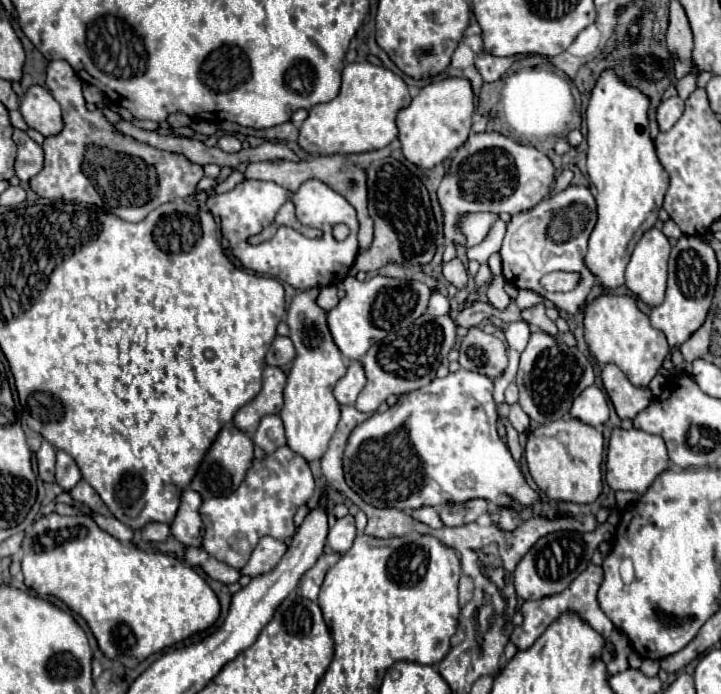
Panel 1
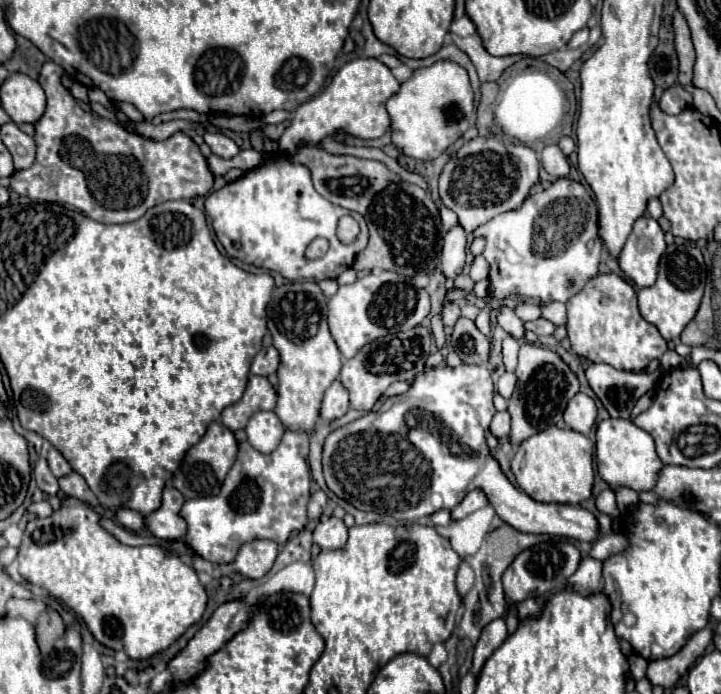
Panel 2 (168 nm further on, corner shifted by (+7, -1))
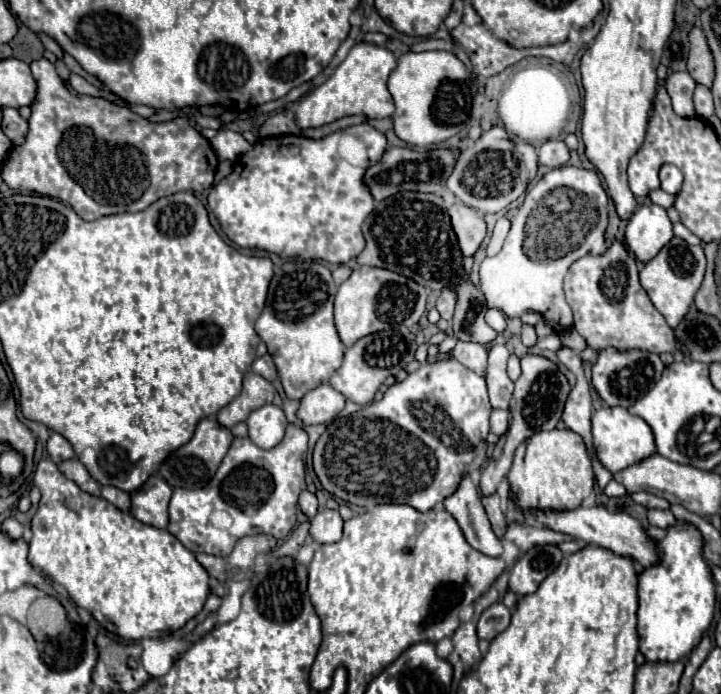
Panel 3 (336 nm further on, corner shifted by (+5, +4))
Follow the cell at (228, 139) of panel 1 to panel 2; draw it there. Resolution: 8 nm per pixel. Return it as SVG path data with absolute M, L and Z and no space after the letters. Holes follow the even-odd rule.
M206 132L204 142L212 148L214 154L218 154L222 158L234 158L240 152L238 144L232 138L228 138L228 136L220 134L220 132Z

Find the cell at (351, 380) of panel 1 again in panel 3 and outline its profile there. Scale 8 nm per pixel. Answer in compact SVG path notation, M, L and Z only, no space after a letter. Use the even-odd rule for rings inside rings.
M326 383L304 395L304 399L300 401L298 417L304 421L304 425L328 423L340 415L344 405L346 397L342 397L342 393Z

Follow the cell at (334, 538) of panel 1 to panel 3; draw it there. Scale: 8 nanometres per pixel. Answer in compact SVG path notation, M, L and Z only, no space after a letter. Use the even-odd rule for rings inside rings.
M320 511L312 519L310 535L316 543L336 543L342 537L342 517L338 511Z

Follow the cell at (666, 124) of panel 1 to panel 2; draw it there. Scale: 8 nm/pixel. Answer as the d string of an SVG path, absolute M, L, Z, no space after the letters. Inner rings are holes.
M678 82L672 84L670 88L666 88L660 98L660 108L666 114L680 114L682 110L686 110L690 106L692 106L692 94L688 88L680 86Z

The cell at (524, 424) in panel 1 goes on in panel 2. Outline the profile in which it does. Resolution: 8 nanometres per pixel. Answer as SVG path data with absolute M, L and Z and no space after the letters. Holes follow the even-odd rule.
M496 412L492 418L492 424L490 424L492 436L496 436L498 440L506 438L508 430L510 430L510 414L508 412Z

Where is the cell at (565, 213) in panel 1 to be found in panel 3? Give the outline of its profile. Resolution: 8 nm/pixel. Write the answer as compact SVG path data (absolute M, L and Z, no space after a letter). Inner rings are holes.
M558 167L548 171L538 185L526 195L518 213L510 219L512 227L496 257L488 257L480 265L480 287L486 305L502 311L508 317L520 317L524 311L538 311L550 325L560 331L572 327L572 311L564 297L564 275L568 267L584 255L606 253L604 231L608 225L608 197L594 171L582 167Z

